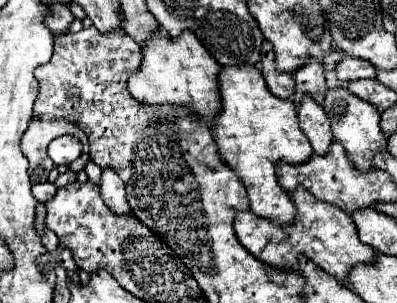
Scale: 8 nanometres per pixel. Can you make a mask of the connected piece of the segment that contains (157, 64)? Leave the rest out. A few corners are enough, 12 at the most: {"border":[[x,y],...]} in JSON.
{"border":[[190,30],[142,44],[128,92],[220,110],[220,64]]}

